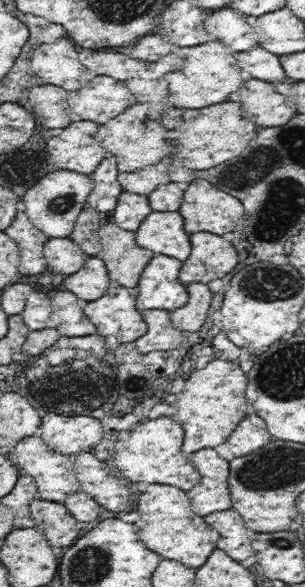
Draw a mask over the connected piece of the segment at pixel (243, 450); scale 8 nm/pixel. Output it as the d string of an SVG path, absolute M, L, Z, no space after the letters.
M255 413L248 414L229 435L228 443L234 458L248 455L271 442L263 419Z

